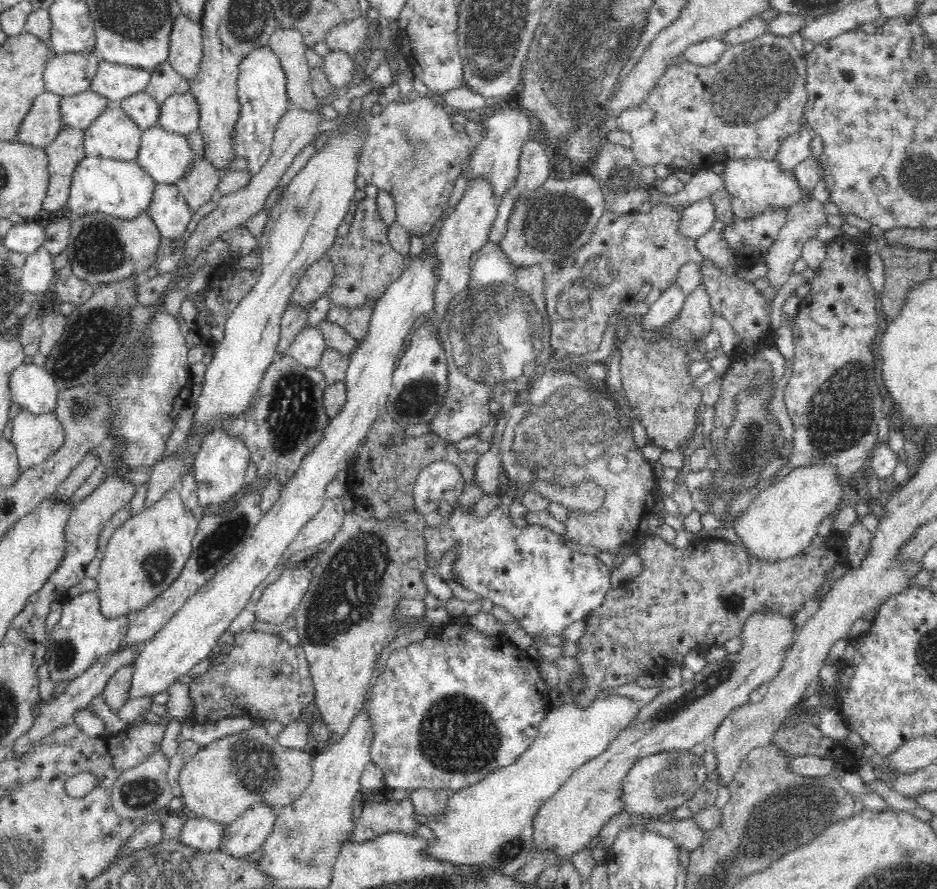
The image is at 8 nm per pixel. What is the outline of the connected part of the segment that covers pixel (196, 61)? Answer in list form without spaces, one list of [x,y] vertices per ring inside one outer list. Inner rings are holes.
[[[180,11],[173,20],[169,34],[167,60],[182,77],[191,81],[198,74],[201,58],[201,24]]]

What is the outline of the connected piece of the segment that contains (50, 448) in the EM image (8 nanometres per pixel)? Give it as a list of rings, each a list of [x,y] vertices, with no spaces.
[[[24,407],[12,420],[12,439],[20,471],[31,469],[56,452],[65,441],[55,411],[34,414]]]

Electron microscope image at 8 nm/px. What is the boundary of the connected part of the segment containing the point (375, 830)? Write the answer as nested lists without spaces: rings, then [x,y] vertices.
[[[404,798],[399,803],[382,800],[368,804],[344,842],[362,844],[392,832],[413,834],[419,827],[413,819],[414,810],[410,798]]]

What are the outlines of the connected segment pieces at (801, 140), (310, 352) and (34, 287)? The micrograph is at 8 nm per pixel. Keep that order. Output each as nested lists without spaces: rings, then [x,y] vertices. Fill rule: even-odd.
[[[804,125],[800,132],[787,140],[784,140],[773,156],[777,162],[779,172],[790,174],[795,166],[808,157],[812,157],[811,139],[813,134],[807,125]]]
[[[318,326],[304,327],[288,346],[287,353],[299,364],[318,367],[327,344]]]
[[[40,245],[33,253],[25,258],[25,263],[20,269],[22,288],[36,296],[44,294],[55,276],[54,256]]]

